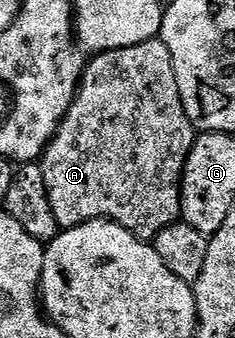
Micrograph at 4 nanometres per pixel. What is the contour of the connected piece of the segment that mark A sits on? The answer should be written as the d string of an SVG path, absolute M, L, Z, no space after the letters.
M161 38L148 42L140 42L136 46L121 48L115 52L97 53L87 63L86 71L82 73L82 81L78 84L78 93L74 96L68 114L62 119L58 133L50 139L50 145L40 157L44 170L44 182L48 186L48 196L52 202L52 214L56 214L59 229L74 228L89 220L113 220L124 226L133 236L144 241L153 241L157 232L164 230L164 226L179 223L182 215L182 175L188 154L194 145L196 129L184 110L184 102L180 98L180 86L176 86L176 70L172 66L172 54L168 54L168 46L164 46Z

